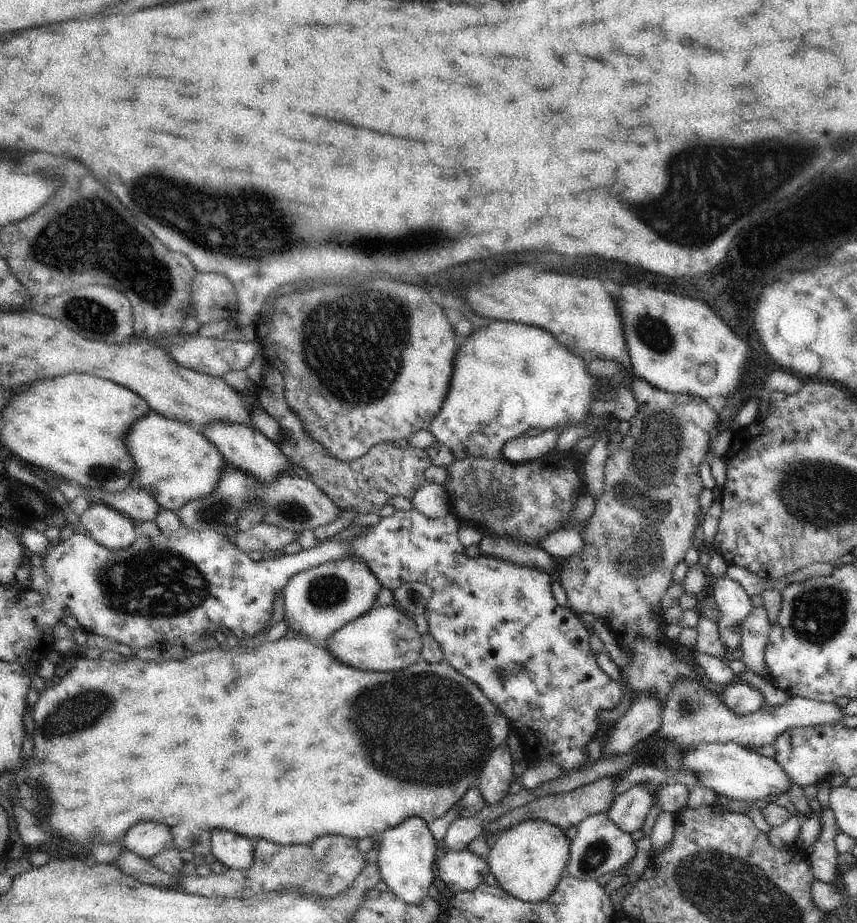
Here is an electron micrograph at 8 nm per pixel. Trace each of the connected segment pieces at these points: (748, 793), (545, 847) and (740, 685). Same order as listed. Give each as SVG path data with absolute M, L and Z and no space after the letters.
M724 742L724 743L704 743L700 744L698 748L694 748L694 750L684 750L682 753L682 769L679 769L677 772L680 772L682 770L692 771L695 773L698 777L698 785L703 785L707 788L710 788L710 790L714 790L714 793L717 796L724 796L728 798L732 798L734 800L744 800L744 801L751 801L755 802L756 800L762 800L763 798L766 798L766 796L772 796L772 794L776 794L776 796L785 796L786 792L788 792L788 788L790 788L790 784L793 784L793 782L788 778L788 775L782 768L780 768L780 764L774 760L774 757L764 757L763 755L756 754L756 752L752 752L752 750L744 748L743 746L740 746L739 744L736 744L735 742Z
M540 819L526 820L506 829L490 847L489 872L494 874L499 886L508 894L524 902L548 900L565 875L570 858L571 842L564 833L559 826Z
M738 680L722 689L720 700L722 700L724 708L728 706L736 714L746 716L746 714L754 714L760 709L765 699L758 689Z

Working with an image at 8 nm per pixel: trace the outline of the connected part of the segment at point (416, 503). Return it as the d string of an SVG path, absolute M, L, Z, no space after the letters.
M428 483L424 488L416 490L411 503L414 509L434 520L444 518L452 513L452 504L446 488L438 483Z

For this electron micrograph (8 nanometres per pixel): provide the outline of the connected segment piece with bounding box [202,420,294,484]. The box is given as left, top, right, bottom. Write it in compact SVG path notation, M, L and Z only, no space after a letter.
M214 420L205 425L202 436L218 448L218 452L227 460L227 464L232 464L234 468L242 470L246 476L252 476L256 482L270 484L270 482L276 482L280 474L286 474L286 472L294 474L282 450L258 429L244 424L228 424L226 420Z

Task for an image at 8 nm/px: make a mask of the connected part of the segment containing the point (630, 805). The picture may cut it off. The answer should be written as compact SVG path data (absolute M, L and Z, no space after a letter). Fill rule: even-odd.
M636 784L614 798L607 811L608 818L624 832L632 834L644 826L654 804L654 791L646 784Z

